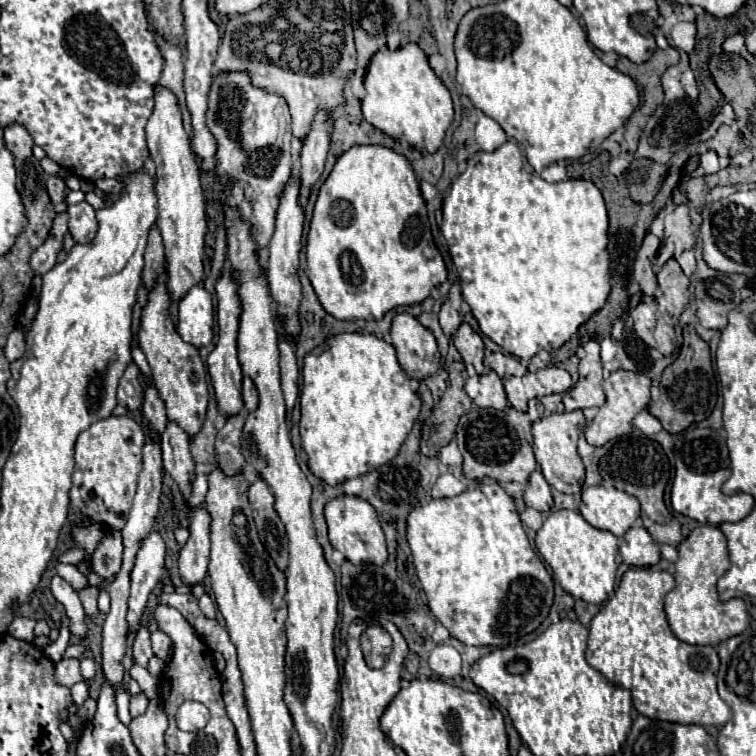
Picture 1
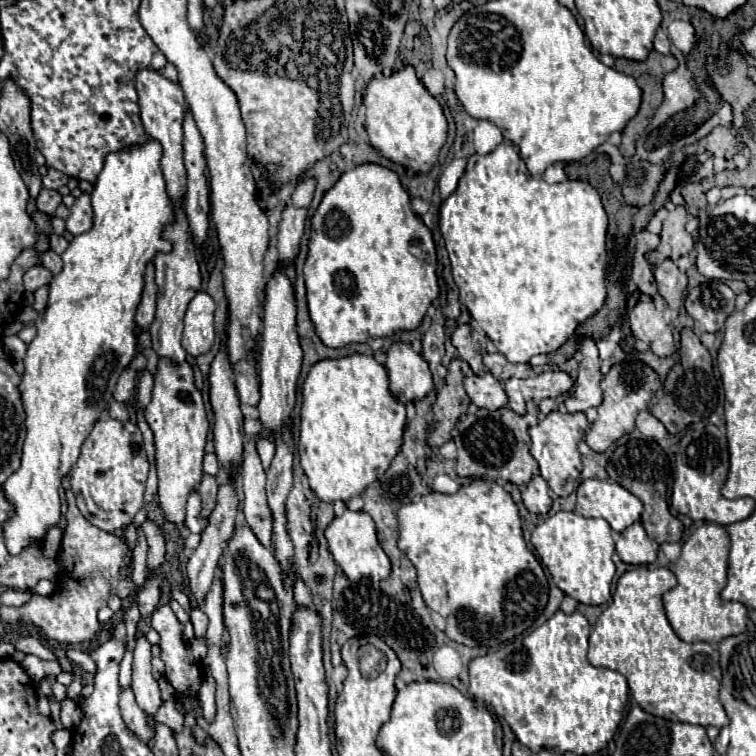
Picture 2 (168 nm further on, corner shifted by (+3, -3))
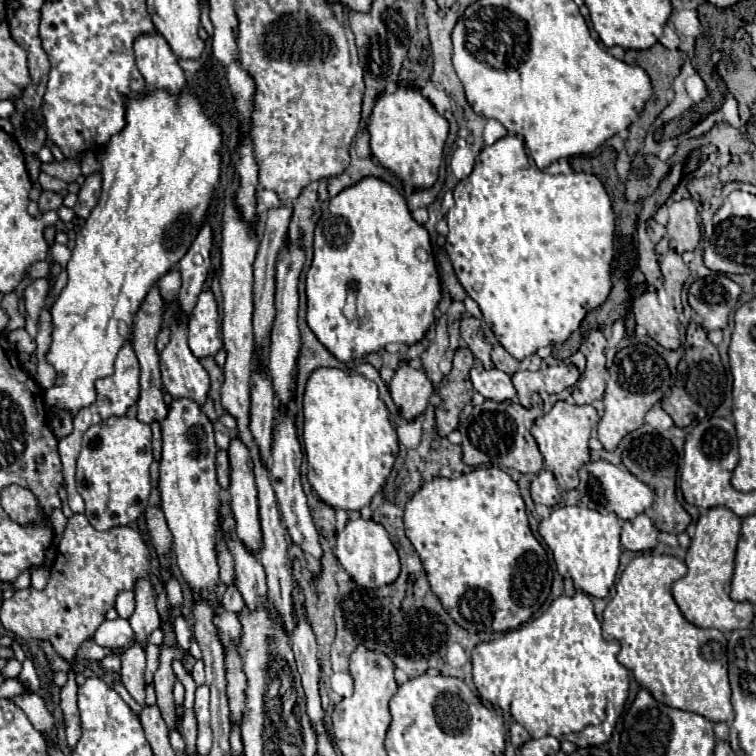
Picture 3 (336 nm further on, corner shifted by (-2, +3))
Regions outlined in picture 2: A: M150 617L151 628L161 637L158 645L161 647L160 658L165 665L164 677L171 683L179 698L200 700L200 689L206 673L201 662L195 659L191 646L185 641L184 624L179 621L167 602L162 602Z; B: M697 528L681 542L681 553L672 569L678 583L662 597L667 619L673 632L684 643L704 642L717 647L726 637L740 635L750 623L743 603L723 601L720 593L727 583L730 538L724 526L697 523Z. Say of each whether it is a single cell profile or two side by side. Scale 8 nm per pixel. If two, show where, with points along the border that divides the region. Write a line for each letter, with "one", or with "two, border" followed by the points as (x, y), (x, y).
A: one
B: one

